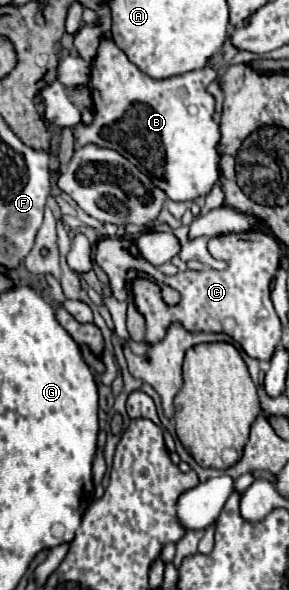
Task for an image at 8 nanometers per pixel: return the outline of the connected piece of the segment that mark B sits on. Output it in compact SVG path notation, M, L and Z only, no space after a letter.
M112 39L100 43L98 55L92 61L92 123L84 129L84 123L74 125L74 139L78 145L94 143L98 147L114 149L134 163L142 173L146 173L172 201L194 201L206 195L214 183L218 183L218 139L220 131L214 121L214 97L206 91L208 83L216 79L212 67L188 71L168 79L150 79L134 63L128 61L124 51L120 51Z

